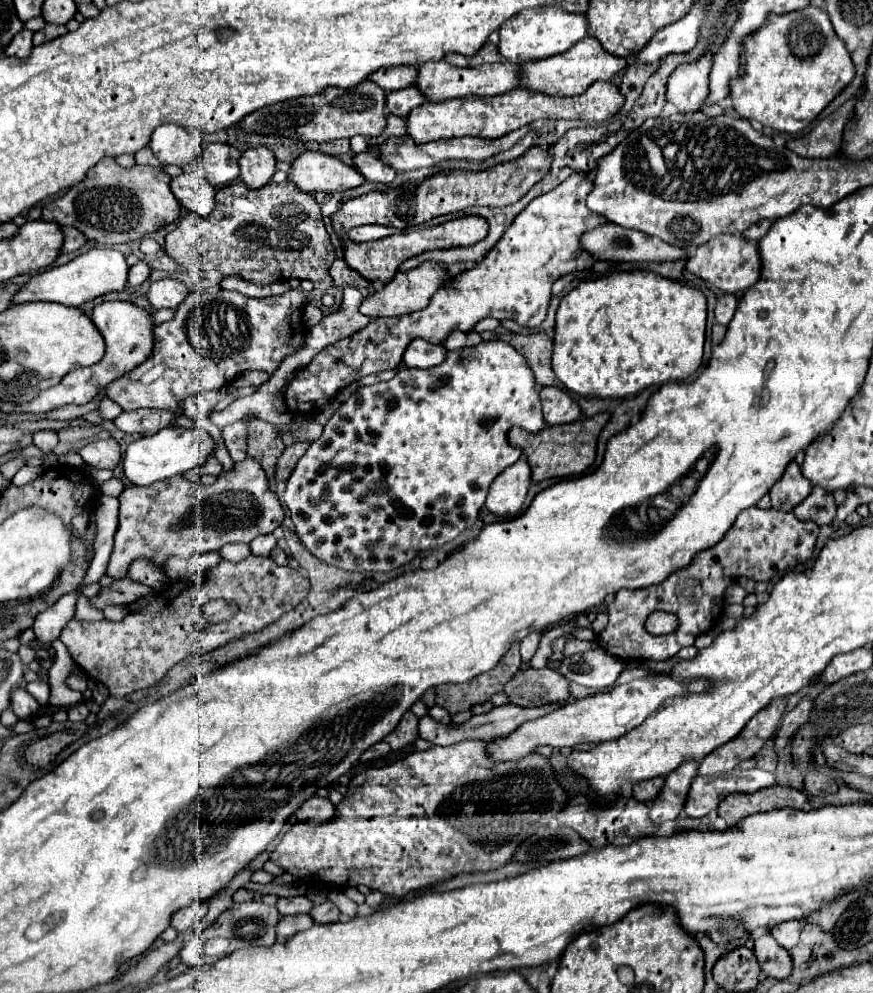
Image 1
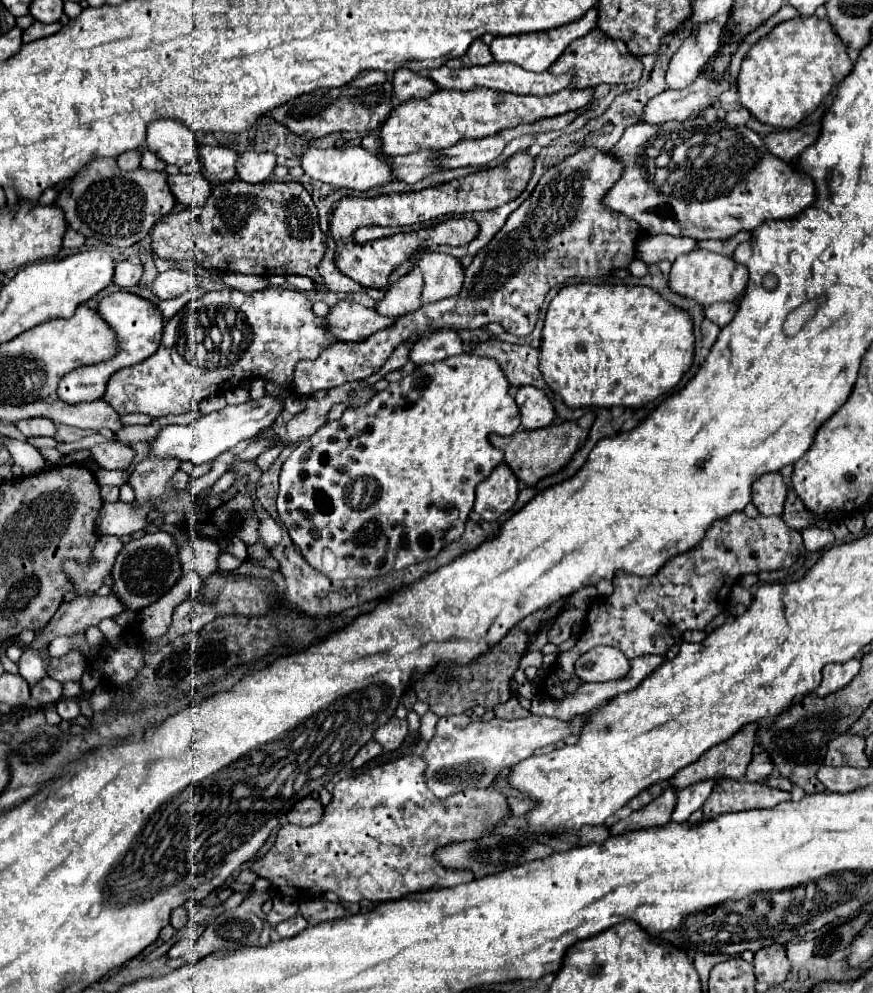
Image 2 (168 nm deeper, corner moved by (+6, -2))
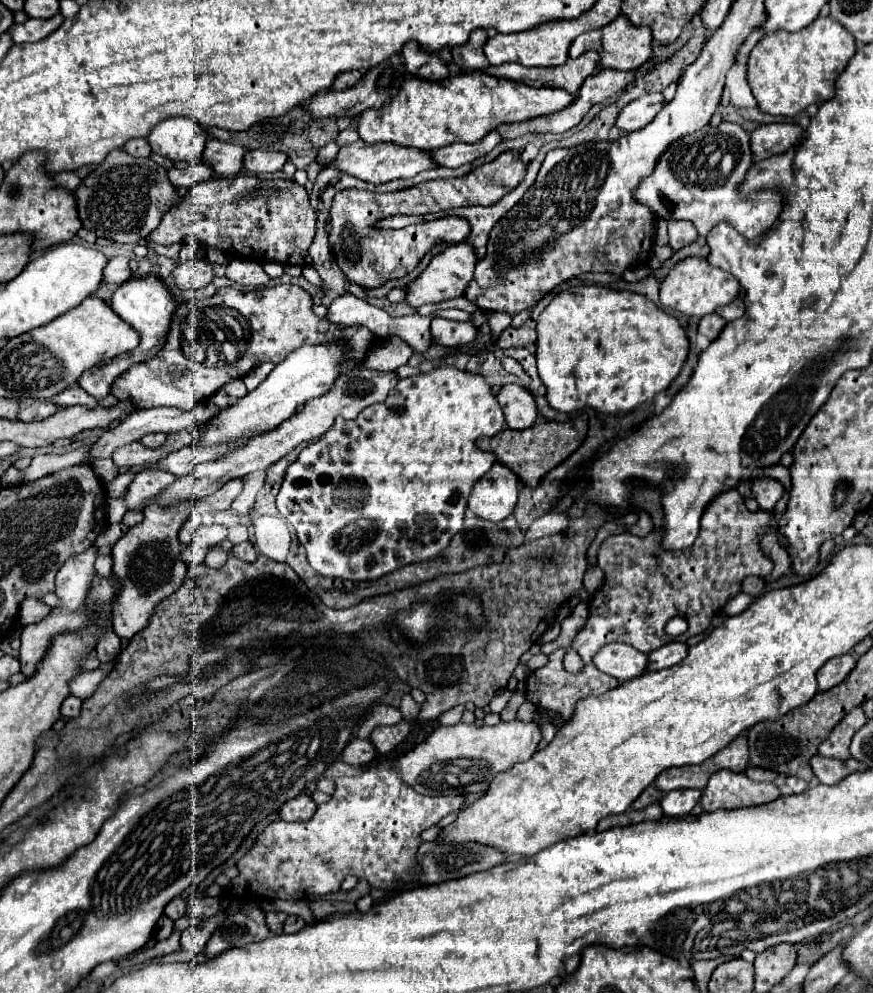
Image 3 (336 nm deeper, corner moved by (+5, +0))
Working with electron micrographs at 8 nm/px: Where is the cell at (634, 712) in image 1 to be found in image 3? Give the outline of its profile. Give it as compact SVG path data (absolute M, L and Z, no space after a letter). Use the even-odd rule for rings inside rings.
M520 720L500 722L496 726L478 726L458 722L454 726L440 726L422 744L394 762L396 772L420 794L448 796L448 794L480 794L486 792L490 780L512 768L516 762L526 762L542 740L540 728Z

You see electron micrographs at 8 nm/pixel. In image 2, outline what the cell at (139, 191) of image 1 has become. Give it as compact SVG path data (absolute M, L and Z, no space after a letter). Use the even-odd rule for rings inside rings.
M95 158L71 178L59 192L55 204L63 210L67 226L81 232L85 238L95 238L111 246L133 246L173 210L175 198L167 186L167 172L145 168L121 172L115 158Z

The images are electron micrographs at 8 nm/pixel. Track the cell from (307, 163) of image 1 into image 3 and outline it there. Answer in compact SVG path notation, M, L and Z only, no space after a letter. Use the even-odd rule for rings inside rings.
M356 140L356 142L340 148L332 166L342 172L348 172L360 180L372 182L372 184L384 184L384 182L396 180L396 178L412 178L418 172L436 168L430 152L422 152L418 148L402 148L400 144L364 144L362 140Z

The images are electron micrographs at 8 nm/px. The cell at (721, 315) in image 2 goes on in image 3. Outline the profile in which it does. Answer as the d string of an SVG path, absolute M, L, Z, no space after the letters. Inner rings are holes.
M736 298L736 300L732 300L730 304L726 304L726 306L718 308L718 314L720 314L722 318L726 318L728 322L730 322L730 320L736 320L736 318L740 318L744 312L746 312L746 308L744 308L744 302L742 302L742 298Z

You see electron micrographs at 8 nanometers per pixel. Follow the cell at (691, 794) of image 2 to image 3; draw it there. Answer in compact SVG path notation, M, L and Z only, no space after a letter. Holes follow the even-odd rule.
M674 790L662 796L660 806L666 816L686 816L700 802L700 790Z

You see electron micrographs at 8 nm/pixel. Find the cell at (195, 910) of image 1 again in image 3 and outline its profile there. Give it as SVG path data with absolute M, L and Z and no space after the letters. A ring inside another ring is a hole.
M176 896L176 898L172 898L172 900L170 900L170 904L166 904L166 908L164 908L164 914L166 914L168 918L172 918L172 920L178 920L178 918L182 918L182 916L186 914L186 900L184 900L182 896Z

